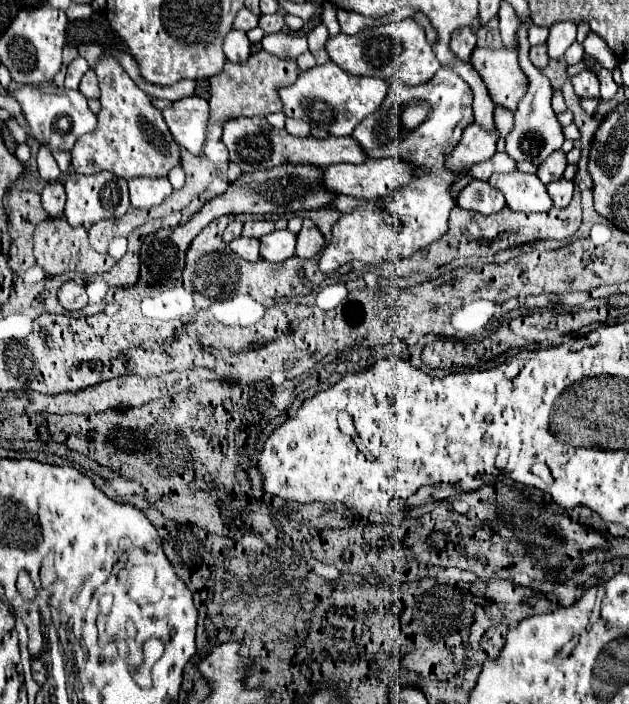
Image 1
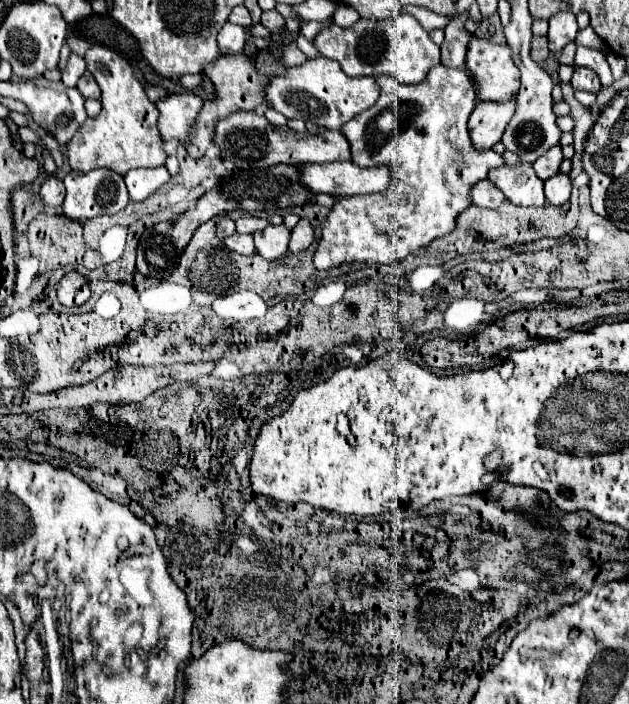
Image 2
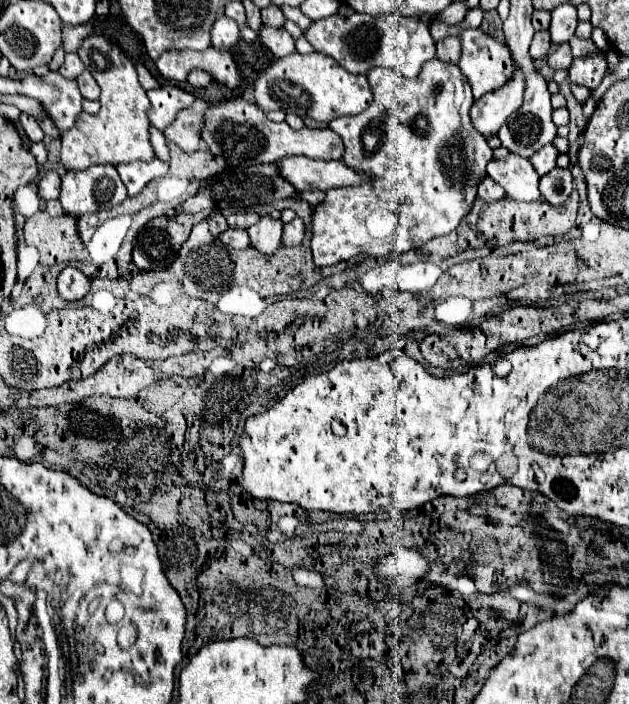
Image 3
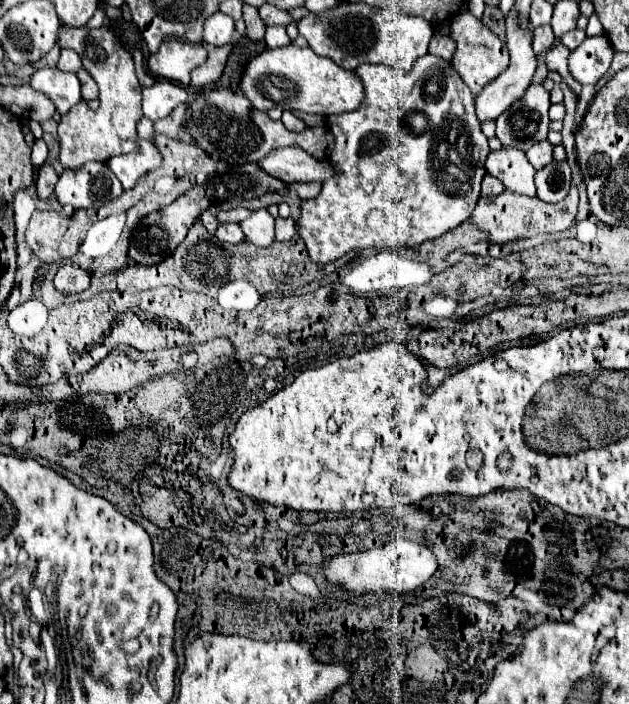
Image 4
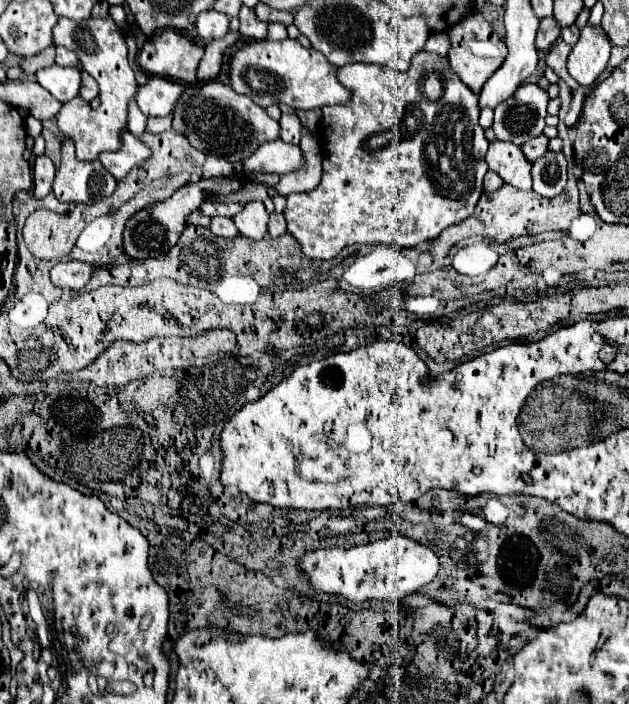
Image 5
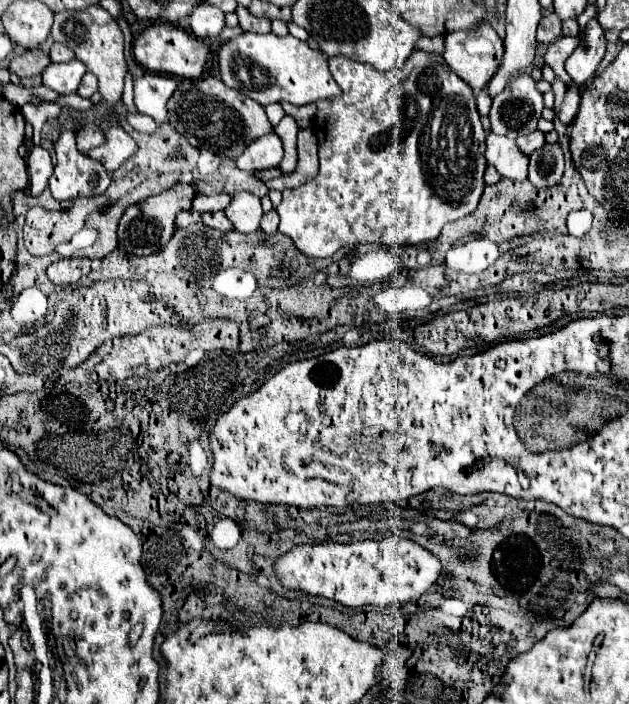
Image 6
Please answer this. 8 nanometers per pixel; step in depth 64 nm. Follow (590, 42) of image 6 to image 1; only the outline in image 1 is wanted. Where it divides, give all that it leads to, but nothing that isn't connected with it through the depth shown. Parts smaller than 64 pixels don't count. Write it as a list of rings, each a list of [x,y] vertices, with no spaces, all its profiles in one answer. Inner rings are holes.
[[[580,72],[572,78],[572,86],[578,98],[600,98],[600,82],[594,72]]]

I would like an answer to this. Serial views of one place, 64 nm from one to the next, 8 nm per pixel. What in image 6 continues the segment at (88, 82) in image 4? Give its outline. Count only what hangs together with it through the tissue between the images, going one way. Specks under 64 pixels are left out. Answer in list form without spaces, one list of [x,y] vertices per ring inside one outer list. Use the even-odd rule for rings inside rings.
[[[86,72],[86,74],[82,76],[82,84],[80,84],[80,88],[78,88],[78,94],[80,94],[82,98],[90,98],[96,90],[98,90],[98,80],[96,80],[96,76],[92,76],[90,72]]]

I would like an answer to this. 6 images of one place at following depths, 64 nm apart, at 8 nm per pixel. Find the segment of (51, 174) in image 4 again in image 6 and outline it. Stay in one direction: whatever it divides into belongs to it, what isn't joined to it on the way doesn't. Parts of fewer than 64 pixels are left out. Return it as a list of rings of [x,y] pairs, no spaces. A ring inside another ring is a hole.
[[[34,146],[26,164],[30,176],[30,194],[40,196],[48,188],[48,176],[52,176],[52,168],[54,168],[50,154],[44,148]]]

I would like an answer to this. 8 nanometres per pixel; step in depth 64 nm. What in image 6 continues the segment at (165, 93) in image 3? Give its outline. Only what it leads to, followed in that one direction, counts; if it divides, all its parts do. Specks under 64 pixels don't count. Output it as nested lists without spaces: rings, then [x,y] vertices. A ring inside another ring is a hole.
[[[146,72],[134,80],[134,104],[140,114],[152,116],[156,122],[166,122],[168,100],[176,92],[176,80],[162,74]]]

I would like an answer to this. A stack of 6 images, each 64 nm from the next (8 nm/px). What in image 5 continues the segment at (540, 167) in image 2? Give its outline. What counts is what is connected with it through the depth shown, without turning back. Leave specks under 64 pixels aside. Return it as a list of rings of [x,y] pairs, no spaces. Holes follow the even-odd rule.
[[[544,134],[538,138],[532,138],[522,146],[522,152],[530,162],[536,162],[540,156],[544,156],[544,152],[548,152],[548,138]]]

